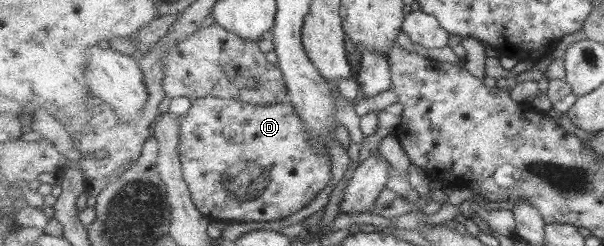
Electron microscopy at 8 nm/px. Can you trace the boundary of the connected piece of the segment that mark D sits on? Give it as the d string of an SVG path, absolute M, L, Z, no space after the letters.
M208 97L193 99L191 103L188 112L177 117L181 123L179 159L192 199L207 219L237 223L281 220L312 204L333 178L330 157L323 149L311 145L311 133L290 101L263 107L251 102Z

